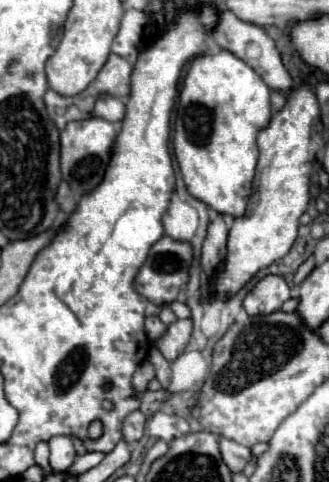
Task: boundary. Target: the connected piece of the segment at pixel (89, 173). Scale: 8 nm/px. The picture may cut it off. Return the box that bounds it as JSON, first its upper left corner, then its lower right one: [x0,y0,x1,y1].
[60,118,116,196]

